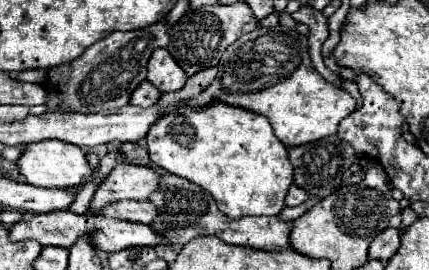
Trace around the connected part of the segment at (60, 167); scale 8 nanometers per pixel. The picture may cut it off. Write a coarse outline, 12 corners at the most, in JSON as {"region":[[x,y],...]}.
{"region":[[60,140],[28,144],[26,182],[74,188],[90,182],[86,152]]}

